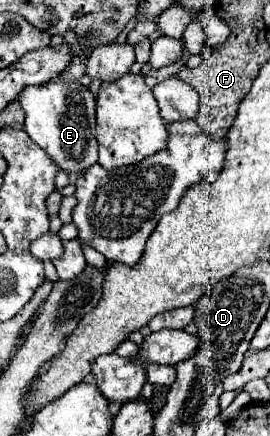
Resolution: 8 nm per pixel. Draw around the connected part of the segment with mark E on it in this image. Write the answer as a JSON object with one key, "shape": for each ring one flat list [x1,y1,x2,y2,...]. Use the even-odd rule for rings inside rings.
{"shape":[[67,72,39,86,25,86,19,94,19,104,25,112,23,130,41,146,65,172,83,172,97,162,95,140,95,96,79,80,71,80]]}

